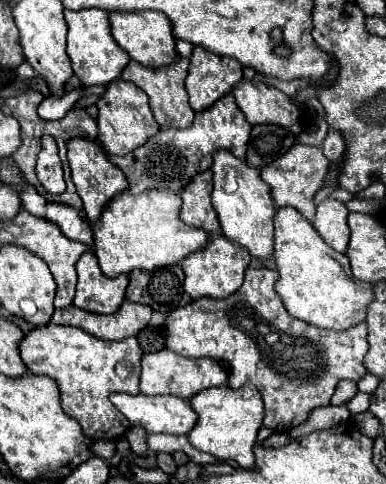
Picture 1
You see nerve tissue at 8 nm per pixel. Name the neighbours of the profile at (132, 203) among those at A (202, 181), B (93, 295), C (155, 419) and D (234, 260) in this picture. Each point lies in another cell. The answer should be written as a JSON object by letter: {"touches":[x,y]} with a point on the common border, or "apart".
{"A":{"touches":[187,223]},"B":{"touches":[102,270]},"C":"apart","D":{"touches":[196,250]}}

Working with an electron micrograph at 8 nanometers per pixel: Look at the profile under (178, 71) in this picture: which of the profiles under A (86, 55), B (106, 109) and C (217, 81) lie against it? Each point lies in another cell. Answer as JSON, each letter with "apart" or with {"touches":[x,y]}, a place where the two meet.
{"A":{"touches":[124,68]},"B":{"touches":[148,99]},"C":{"touches":[186,90]}}

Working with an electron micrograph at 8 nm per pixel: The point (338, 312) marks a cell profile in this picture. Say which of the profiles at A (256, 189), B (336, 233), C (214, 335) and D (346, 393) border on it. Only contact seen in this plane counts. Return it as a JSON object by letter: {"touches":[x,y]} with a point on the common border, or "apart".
{"A":{"touches":[273,232]},"B":{"touches":[326,241]},"C":{"touches":[302,319]},"D":"apart"}

